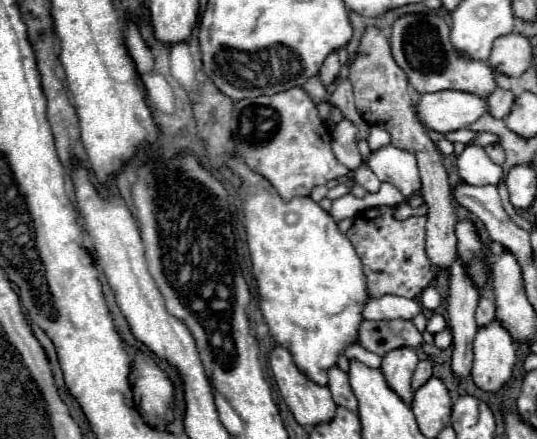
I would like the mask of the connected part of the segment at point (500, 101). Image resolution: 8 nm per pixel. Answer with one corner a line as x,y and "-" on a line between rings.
496,88
488,96
488,102
490,102
490,114
494,114
496,118
504,118
510,112
512,104
514,104
514,94
510,90

